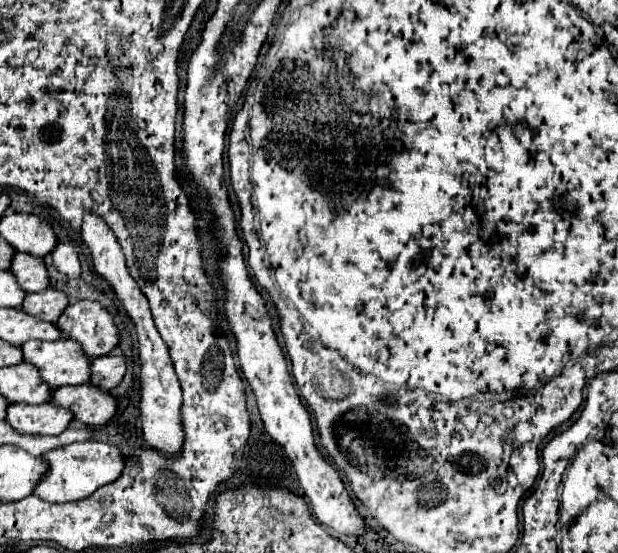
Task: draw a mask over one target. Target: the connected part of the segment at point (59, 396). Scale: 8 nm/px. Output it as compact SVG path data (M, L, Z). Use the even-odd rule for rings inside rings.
M88 382L52 390L50 402L54 406L72 410L74 420L78 420L86 426L92 426L92 428L106 424L116 412L116 400L108 392L96 388Z

